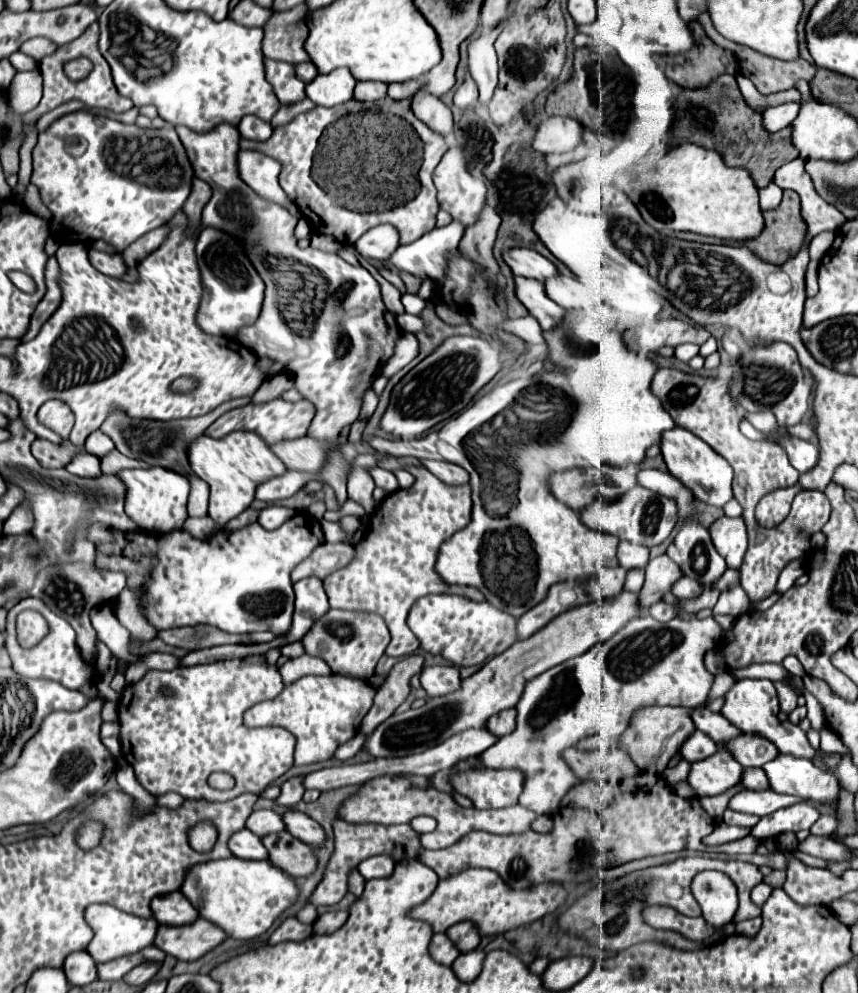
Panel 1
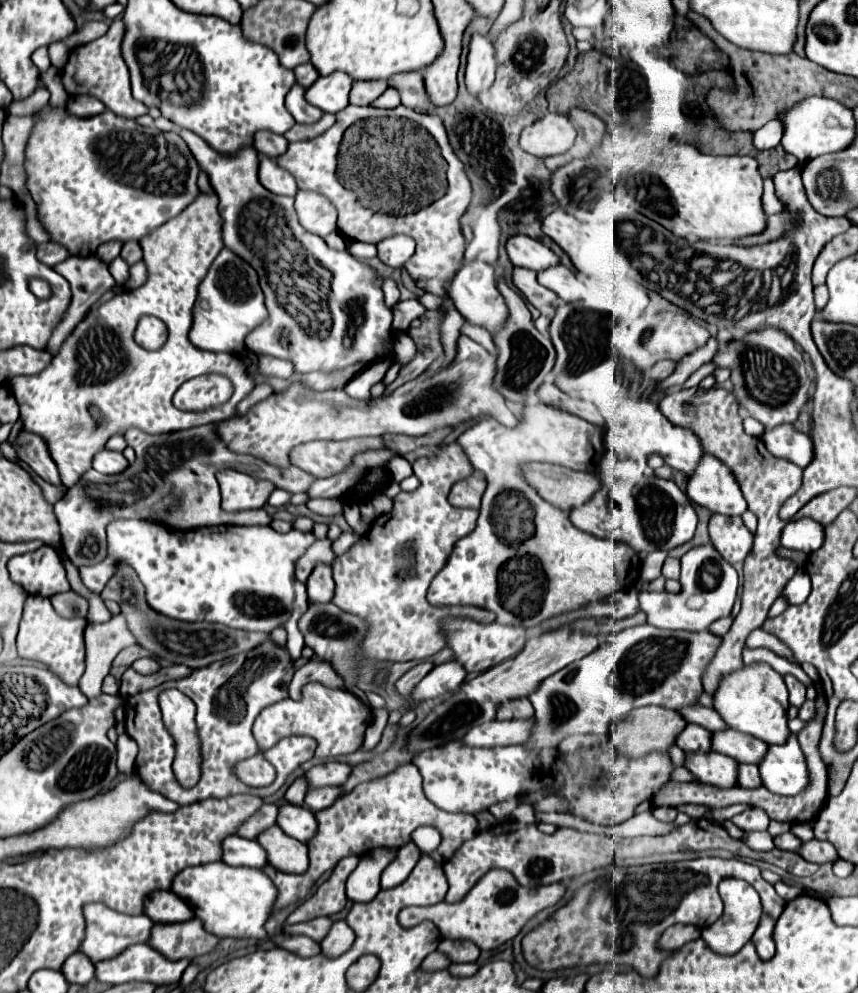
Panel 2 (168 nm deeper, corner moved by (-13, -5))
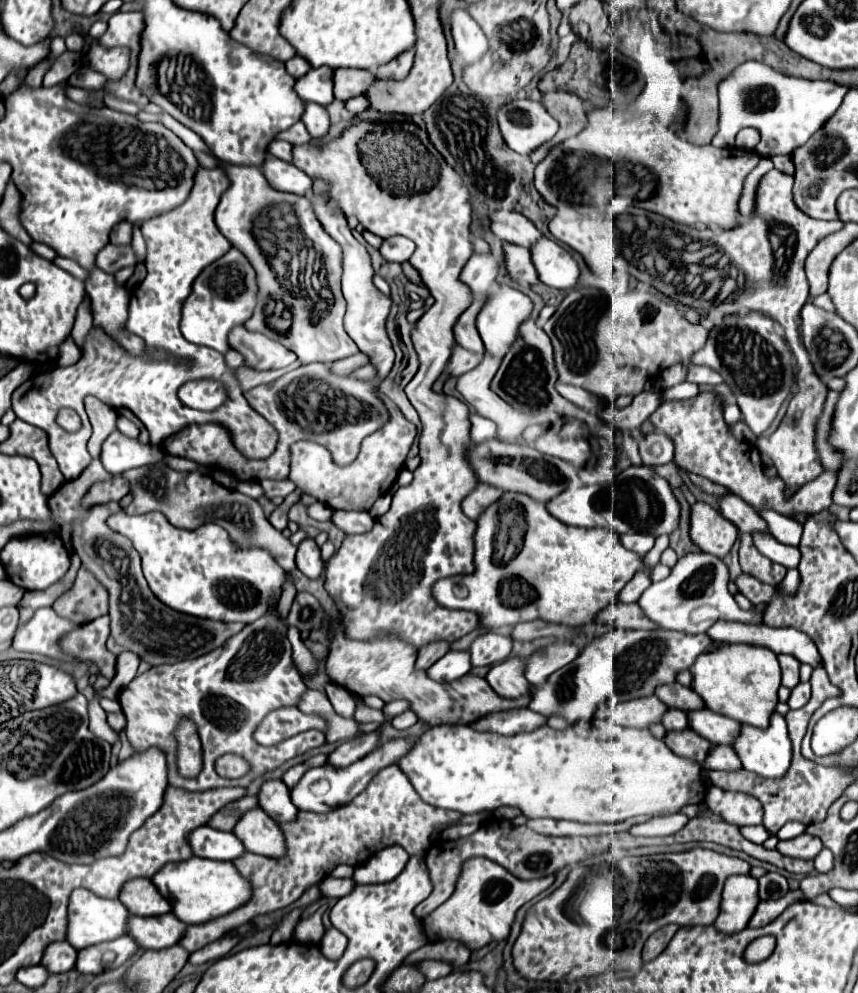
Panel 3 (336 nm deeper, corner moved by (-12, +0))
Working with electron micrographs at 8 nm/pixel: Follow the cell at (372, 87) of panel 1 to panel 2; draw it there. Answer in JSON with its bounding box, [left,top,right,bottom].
[349,80,387,106]

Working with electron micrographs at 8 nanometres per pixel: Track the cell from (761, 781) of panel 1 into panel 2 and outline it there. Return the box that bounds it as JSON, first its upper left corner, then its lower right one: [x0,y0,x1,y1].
[739,764,761,788]

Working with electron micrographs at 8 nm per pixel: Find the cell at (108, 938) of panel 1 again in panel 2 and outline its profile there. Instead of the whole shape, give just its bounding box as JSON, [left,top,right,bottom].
[81,902,153,962]

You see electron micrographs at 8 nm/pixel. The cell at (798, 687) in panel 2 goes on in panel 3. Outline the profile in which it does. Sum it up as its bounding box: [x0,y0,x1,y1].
[778,655,800,689]

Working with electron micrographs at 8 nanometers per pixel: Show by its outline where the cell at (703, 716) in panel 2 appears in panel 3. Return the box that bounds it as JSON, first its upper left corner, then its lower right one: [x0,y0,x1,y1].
[656,683,706,713]

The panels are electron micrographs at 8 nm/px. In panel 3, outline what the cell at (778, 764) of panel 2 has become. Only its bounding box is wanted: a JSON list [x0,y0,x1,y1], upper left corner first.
[734,713,792,779]

